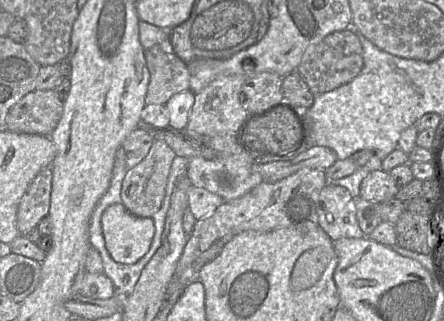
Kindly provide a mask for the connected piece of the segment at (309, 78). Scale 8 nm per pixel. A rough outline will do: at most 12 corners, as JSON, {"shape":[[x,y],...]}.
{"shape":[[350,29],[330,33],[297,72],[318,95],[359,75],[363,49]]}

